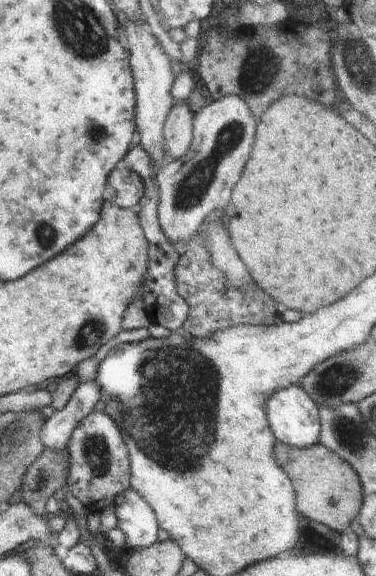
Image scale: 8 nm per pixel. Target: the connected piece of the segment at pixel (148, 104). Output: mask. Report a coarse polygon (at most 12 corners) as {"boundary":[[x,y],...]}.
{"boundary":[[125,25],[140,146],[159,167],[174,107],[171,57],[141,25]]}

